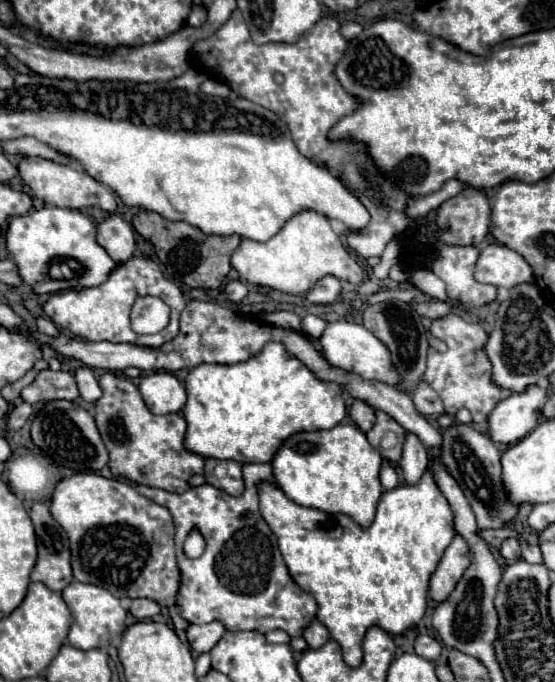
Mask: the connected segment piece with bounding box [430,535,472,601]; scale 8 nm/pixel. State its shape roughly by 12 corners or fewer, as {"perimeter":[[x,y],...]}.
{"perimeter":[[456,535],[430,579],[430,597],[444,601],[470,563],[468,543]]}

